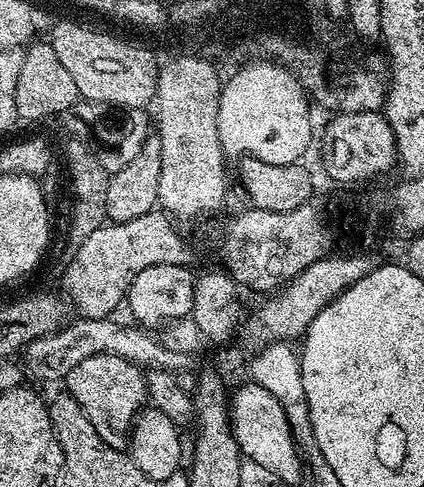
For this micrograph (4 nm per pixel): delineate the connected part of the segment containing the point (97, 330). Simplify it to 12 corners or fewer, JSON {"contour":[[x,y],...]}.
{"contour":[[76,317],[25,348],[25,370],[51,382],[94,354],[180,372],[173,352],[138,325]]}

